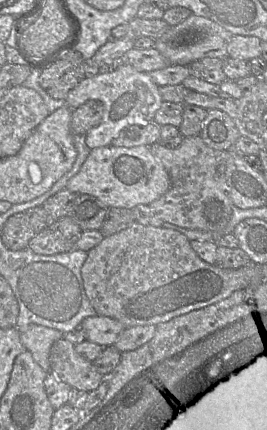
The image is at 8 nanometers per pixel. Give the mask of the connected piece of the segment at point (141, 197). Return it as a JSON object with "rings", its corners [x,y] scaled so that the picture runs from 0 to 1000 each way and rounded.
{"rings":[[[393,340],[341,347],[300,395],[247,430],[281,449],[360,458],[404,484],[498,486],[521,474],[558,477],[614,453],[637,414],[610,384],[573,363],[558,340]]]}

